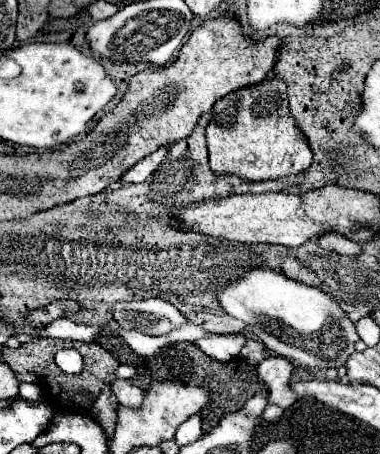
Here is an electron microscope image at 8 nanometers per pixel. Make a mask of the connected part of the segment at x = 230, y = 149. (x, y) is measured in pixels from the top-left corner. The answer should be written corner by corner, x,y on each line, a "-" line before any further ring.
273,77
251,87
241,87
221,97
213,105
211,115
207,125
207,147
209,163
215,173
231,173
245,181
263,181
309,169
311,149
289,111
287,83
283,79

